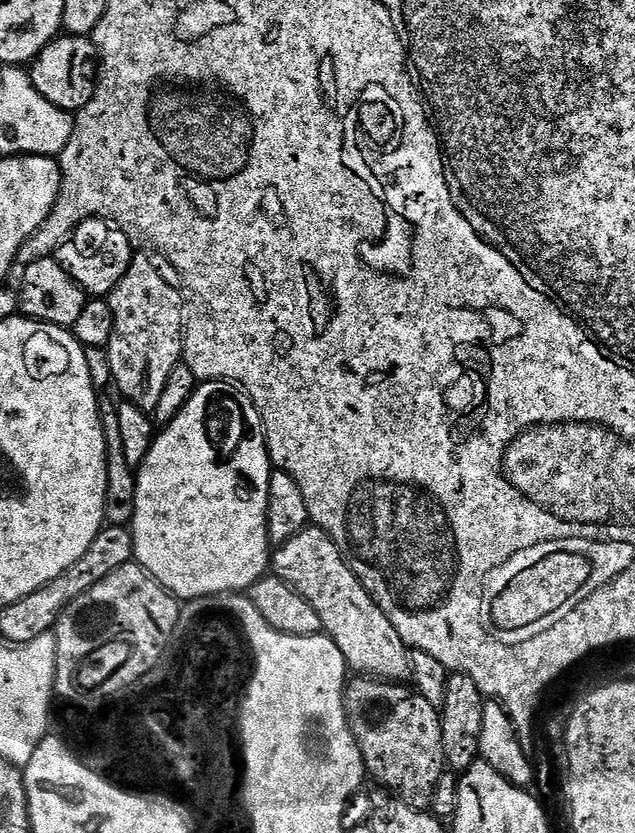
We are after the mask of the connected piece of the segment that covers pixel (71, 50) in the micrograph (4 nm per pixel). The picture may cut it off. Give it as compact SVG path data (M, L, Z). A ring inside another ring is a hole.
M61 34L44 47L43 52L30 65L32 85L54 106L64 112L78 113L94 98L100 62L98 49L87 36Z

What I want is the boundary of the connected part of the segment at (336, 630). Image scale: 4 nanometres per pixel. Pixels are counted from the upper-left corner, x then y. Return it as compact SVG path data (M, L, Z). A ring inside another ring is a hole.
M303 528L294 538L271 553L270 568L283 578L314 610L318 610L320 627L342 650L344 663L353 673L385 682L404 682L412 676L410 649L394 630L390 618L374 602L352 572L344 553L321 528Z

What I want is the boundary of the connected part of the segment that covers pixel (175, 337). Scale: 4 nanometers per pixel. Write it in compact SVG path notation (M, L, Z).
M140 254L133 255L132 264L128 267L128 273L122 278L122 282L118 282L118 286L112 291L111 296L107 297L110 310L114 310L114 334L110 338L108 347L106 349L108 357L110 358L110 370L112 371L112 384L114 388L124 395L123 399L127 403L138 406L138 410L147 412L149 414L155 413L158 402L162 399L162 390L166 390L166 378L170 378L170 374L182 362L184 355L184 330L186 327L186 304L184 308L184 300L178 293L172 292L172 284L166 277L160 273L160 268L148 256L140 256Z

